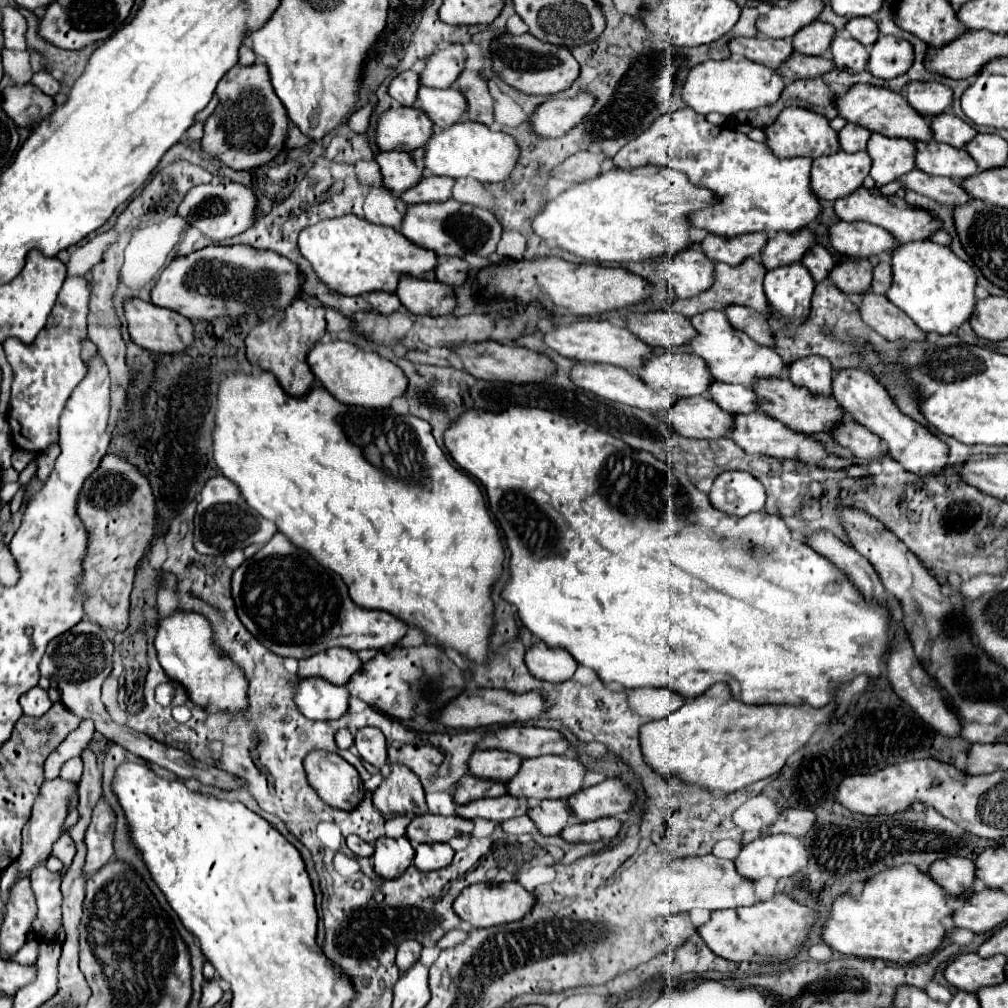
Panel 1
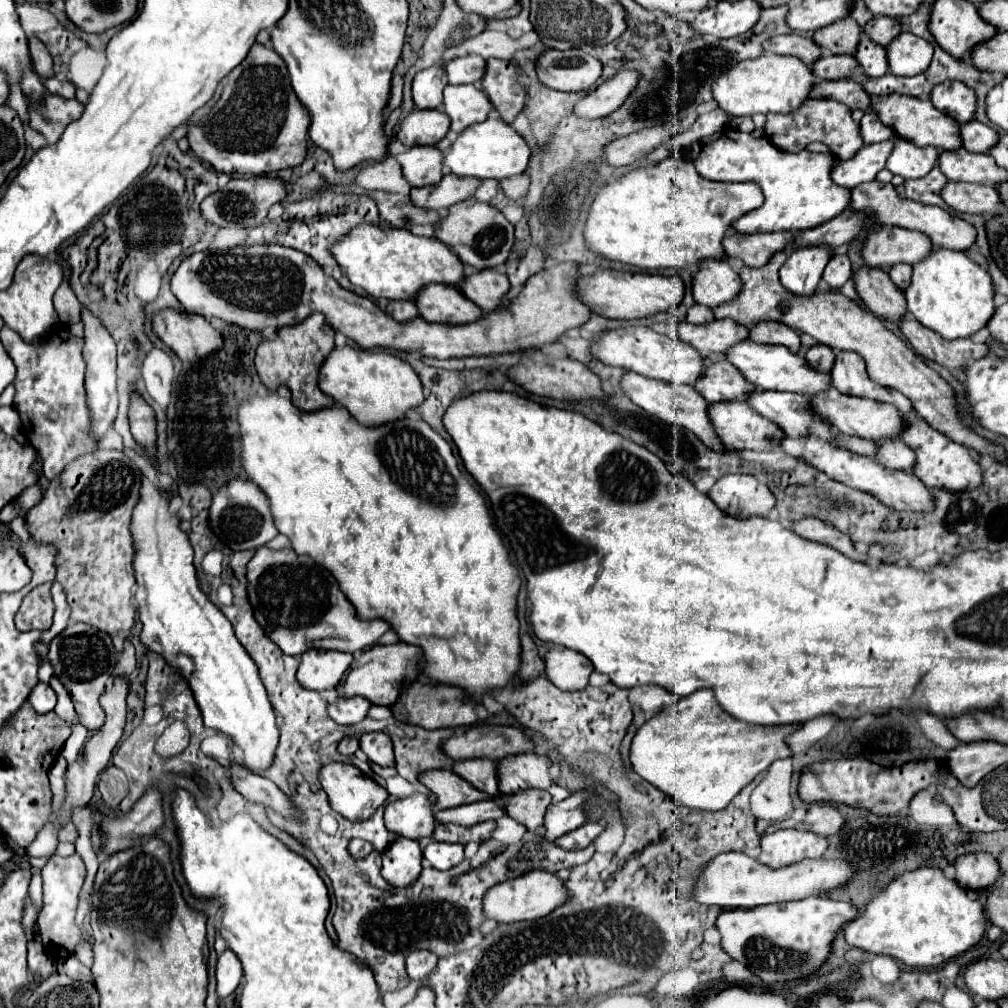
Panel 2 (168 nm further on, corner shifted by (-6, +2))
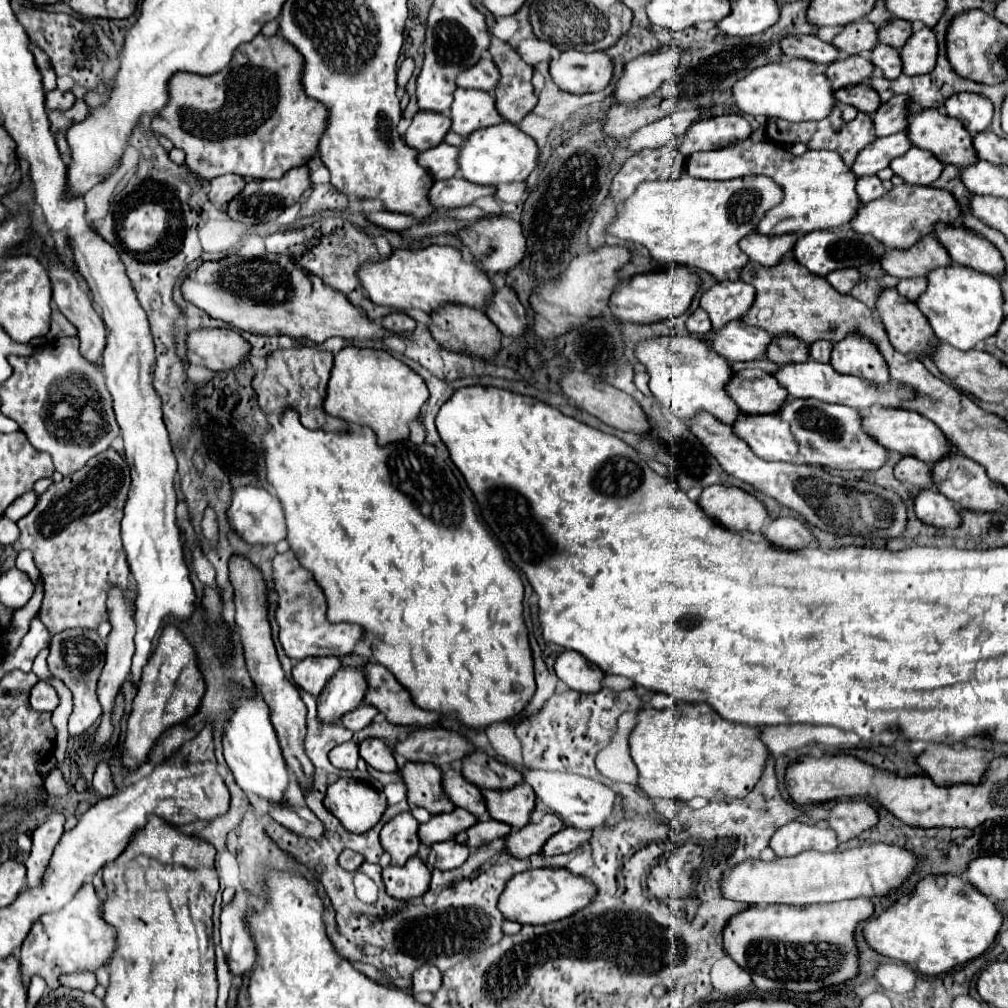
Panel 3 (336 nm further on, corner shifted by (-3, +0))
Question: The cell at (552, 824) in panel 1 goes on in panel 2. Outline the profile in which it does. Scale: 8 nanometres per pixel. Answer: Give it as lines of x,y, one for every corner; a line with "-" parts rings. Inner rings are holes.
539,790
519,792
517,796
509,796
509,802
507,802
509,816
525,824
527,830
531,832
535,832
545,822
545,814
549,806
551,806
551,794
539,792

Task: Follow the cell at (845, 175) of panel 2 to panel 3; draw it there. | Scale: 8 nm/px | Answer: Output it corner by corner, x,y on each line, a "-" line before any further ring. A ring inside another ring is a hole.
906,130
892,134
892,136
884,136
884,138
876,138
872,144
868,144
864,150
860,150
852,172
856,176
864,176
864,174
876,174
882,168
886,168
894,158
906,154
912,148
912,142
906,134

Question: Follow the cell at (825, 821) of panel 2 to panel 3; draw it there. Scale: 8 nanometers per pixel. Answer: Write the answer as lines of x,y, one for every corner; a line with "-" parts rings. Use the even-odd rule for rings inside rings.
862,798
848,800
848,802
838,802
826,820
828,826
838,834
838,840
848,842
858,834
862,834
864,830
876,826
878,810

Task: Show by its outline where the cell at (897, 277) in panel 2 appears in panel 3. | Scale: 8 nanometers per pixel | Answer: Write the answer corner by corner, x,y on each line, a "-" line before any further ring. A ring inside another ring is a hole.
908,278
908,280
900,280
900,284
896,286
896,290
898,290
904,298
916,302
916,300
920,298
920,294
926,290
926,284
928,284
926,278

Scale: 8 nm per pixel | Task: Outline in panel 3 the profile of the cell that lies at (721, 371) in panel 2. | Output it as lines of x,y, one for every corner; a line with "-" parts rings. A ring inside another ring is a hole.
758,368
738,372
726,390
746,414
774,414
788,398
786,388
772,374

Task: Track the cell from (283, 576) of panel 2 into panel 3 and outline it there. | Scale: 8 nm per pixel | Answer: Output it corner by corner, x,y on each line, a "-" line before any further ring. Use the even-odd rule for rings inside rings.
294,552
278,554
272,562
274,586
280,594
276,620
280,624
280,642
288,658
302,660
308,656
346,656
362,638
362,628
356,624
330,624
326,620
326,598
312,574
300,566

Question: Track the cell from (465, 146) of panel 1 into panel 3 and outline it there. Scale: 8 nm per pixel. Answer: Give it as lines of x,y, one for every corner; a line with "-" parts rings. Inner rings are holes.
502,122
472,132
466,146
462,146
458,158
462,178
474,184
490,184
490,186
508,182
526,182
526,178
538,168
538,162
540,162
540,148
536,140
510,122

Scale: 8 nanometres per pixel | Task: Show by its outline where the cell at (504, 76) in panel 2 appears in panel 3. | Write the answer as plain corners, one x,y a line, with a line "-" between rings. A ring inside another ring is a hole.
492,38
490,54
494,64
500,68
500,82
494,90
496,108
504,116
504,120
512,124
520,124
522,118
536,106
538,98
532,86
534,68
526,64
520,54
504,40

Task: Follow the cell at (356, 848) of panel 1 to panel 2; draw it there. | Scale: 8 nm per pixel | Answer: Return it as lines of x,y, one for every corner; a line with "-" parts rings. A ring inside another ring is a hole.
351,840
349,842
349,852
353,858
365,858
367,854
373,852
373,846
367,842
367,840

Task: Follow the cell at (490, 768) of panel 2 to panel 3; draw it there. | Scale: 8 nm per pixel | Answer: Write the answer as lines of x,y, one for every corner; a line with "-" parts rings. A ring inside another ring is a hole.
448,768
448,772
442,774
442,790
454,802
456,808
468,810
478,820
486,818
486,804
480,794
480,788
466,782
458,770

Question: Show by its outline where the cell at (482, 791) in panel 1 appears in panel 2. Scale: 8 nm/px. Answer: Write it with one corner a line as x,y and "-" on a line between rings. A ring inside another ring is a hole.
429,770
421,776
421,782
437,796
441,808
455,808
479,800
491,800
493,796
477,790
467,780
451,770

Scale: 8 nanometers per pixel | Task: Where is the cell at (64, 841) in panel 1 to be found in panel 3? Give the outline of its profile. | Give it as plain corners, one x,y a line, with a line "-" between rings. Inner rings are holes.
84,884
82,890
78,890
78,894
72,898
70,904
66,904
58,912
44,914
32,926
26,942
20,948
20,974
22,974
22,984
28,986
32,976
40,976
40,978
44,978
48,990
56,990
56,988
60,988
60,976
72,974
76,970
96,972
100,966
106,966
108,960
114,956
114,948
116,948
116,930
102,918
102,900
98,898
96,888
92,884

